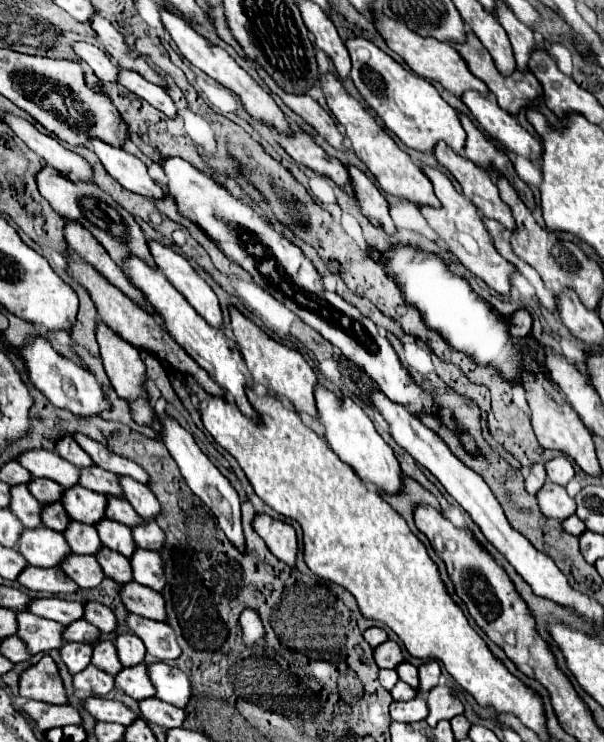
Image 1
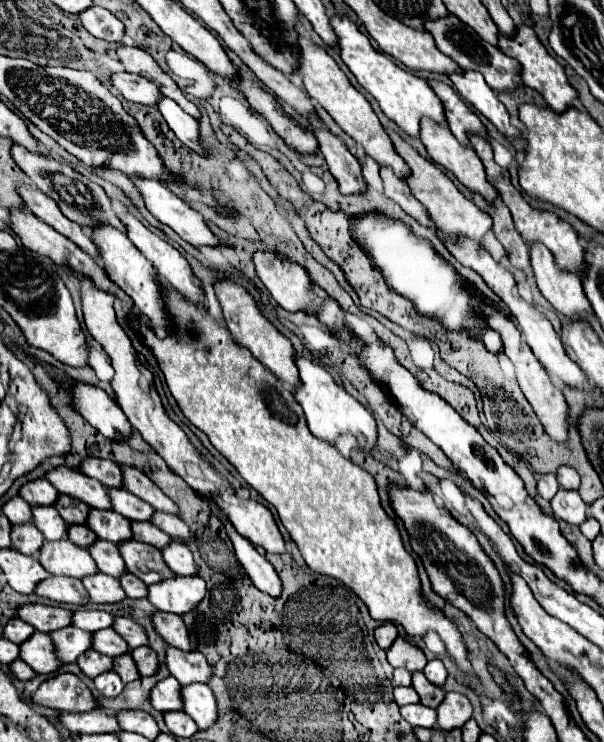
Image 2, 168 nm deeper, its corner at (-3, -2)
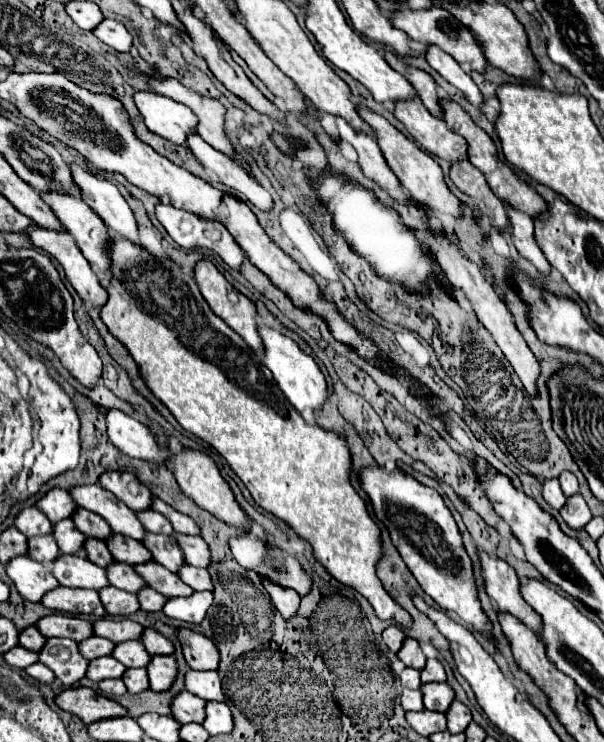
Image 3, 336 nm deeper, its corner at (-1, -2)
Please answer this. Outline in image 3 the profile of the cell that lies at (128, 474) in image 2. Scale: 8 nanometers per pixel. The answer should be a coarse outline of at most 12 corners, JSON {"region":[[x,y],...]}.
{"region":[[159,498],[151,508],[173,524],[175,532],[199,534],[197,524],[189,516],[177,512]]}

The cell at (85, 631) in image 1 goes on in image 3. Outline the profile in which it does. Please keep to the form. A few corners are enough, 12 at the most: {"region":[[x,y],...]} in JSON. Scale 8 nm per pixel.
{"region":[[137,640],[115,644],[111,656],[127,668],[145,668],[147,650]]}

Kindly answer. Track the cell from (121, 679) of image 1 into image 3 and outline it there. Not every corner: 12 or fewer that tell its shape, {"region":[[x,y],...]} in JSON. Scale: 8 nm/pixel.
{"region":[[187,690],[171,698],[179,724],[203,722],[205,700]]}

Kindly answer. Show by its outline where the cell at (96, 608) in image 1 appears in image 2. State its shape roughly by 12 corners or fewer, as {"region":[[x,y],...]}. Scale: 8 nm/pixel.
{"region":[[115,616],[113,628],[133,650],[149,646],[147,632],[135,620]]}

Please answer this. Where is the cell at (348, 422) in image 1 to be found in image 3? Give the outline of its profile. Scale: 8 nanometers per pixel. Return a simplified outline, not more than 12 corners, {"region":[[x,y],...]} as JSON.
{"region":[[261,324],[265,360],[297,412],[319,412],[327,382],[291,338]]}

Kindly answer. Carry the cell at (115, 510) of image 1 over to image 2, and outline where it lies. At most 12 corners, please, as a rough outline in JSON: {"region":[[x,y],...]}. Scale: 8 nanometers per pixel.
{"region":[[133,522],[133,540],[155,548],[171,538],[151,522]]}

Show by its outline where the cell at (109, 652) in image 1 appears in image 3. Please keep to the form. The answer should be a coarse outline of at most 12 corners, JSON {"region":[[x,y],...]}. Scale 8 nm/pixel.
{"region":[[127,668],[123,682],[131,694],[149,688],[145,668]]}

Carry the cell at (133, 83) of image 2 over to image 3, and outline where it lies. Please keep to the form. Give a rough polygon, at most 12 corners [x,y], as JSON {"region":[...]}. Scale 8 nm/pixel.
{"region":[[145,90],[133,100],[147,128],[187,144],[195,116],[181,102]]}

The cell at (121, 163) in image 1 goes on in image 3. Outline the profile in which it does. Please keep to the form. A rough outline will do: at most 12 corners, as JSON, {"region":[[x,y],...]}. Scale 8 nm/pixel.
{"region":[[159,202],[155,216],[187,250],[217,252],[239,268],[245,252],[221,222]]}

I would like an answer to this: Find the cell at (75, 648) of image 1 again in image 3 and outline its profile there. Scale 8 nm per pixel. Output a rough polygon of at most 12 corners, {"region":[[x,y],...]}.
{"region":[[113,656],[89,662],[87,678],[93,682],[121,678],[127,668]]}

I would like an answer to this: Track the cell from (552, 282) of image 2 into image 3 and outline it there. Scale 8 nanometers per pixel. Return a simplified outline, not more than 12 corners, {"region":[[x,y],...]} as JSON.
{"region":[[507,208],[513,244],[541,278],[551,264],[535,240],[531,216]]}

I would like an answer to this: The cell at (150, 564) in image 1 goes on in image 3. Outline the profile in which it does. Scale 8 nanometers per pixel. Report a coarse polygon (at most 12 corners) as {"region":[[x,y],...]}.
{"region":[[209,590],[167,598],[169,618],[199,624],[211,606]]}

